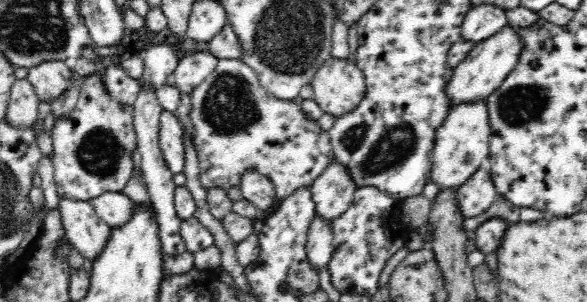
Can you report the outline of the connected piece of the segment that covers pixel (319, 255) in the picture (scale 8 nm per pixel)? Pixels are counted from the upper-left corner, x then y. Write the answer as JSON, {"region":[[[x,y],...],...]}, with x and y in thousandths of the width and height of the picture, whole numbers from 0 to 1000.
{"region":[[[537,719],[525,758],[520,825],[523,828],[525,874],[542,904],[557,891],[564,864],[569,838],[566,788],[562,732]]]}

